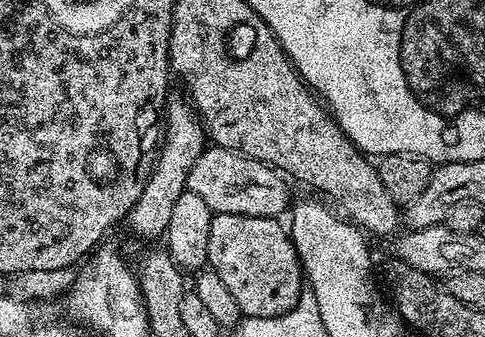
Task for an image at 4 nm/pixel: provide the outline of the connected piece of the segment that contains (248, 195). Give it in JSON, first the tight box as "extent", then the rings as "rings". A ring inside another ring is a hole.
{"extent":[188,147,291,218],"rings":[[[216,147],[206,148],[204,153],[199,155],[195,167],[189,172],[188,192],[199,195],[203,203],[214,213],[226,213],[227,215],[247,215],[248,217],[272,217],[280,218],[281,212],[288,210],[291,205],[289,201],[289,189],[285,186],[286,178],[272,165],[265,165],[262,161],[256,161],[236,153],[230,149],[218,149]]]}

